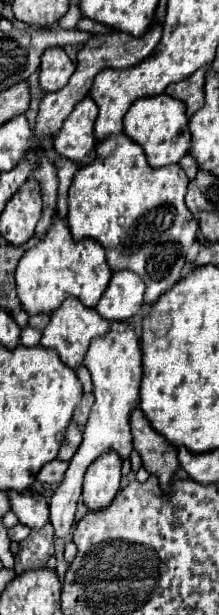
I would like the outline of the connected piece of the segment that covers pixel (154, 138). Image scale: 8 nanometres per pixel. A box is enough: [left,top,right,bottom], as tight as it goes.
[124,94,190,168]

